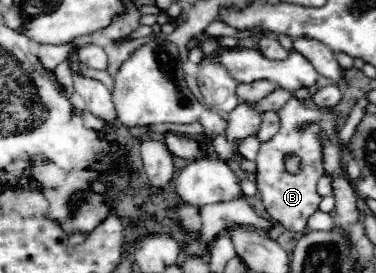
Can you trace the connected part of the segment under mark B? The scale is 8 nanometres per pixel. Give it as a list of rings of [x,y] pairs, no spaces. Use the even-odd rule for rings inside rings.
[[[292,97],[278,111],[278,117],[280,117],[280,131],[270,141],[260,143],[260,151],[258,151],[258,157],[256,157],[256,187],[258,187],[260,201],[266,207],[266,211],[270,213],[270,217],[274,221],[278,221],[284,229],[300,233],[300,231],[306,229],[308,217],[318,209],[318,205],[322,201],[322,197],[316,191],[316,183],[324,175],[324,143],[322,143],[322,139],[334,139],[336,137],[338,113],[334,113],[334,111],[322,111],[322,109],[308,109],[296,97]],[[300,125],[306,125],[306,129],[300,131]],[[288,155],[298,155],[300,157],[300,171],[298,173],[290,173],[284,167]]]

